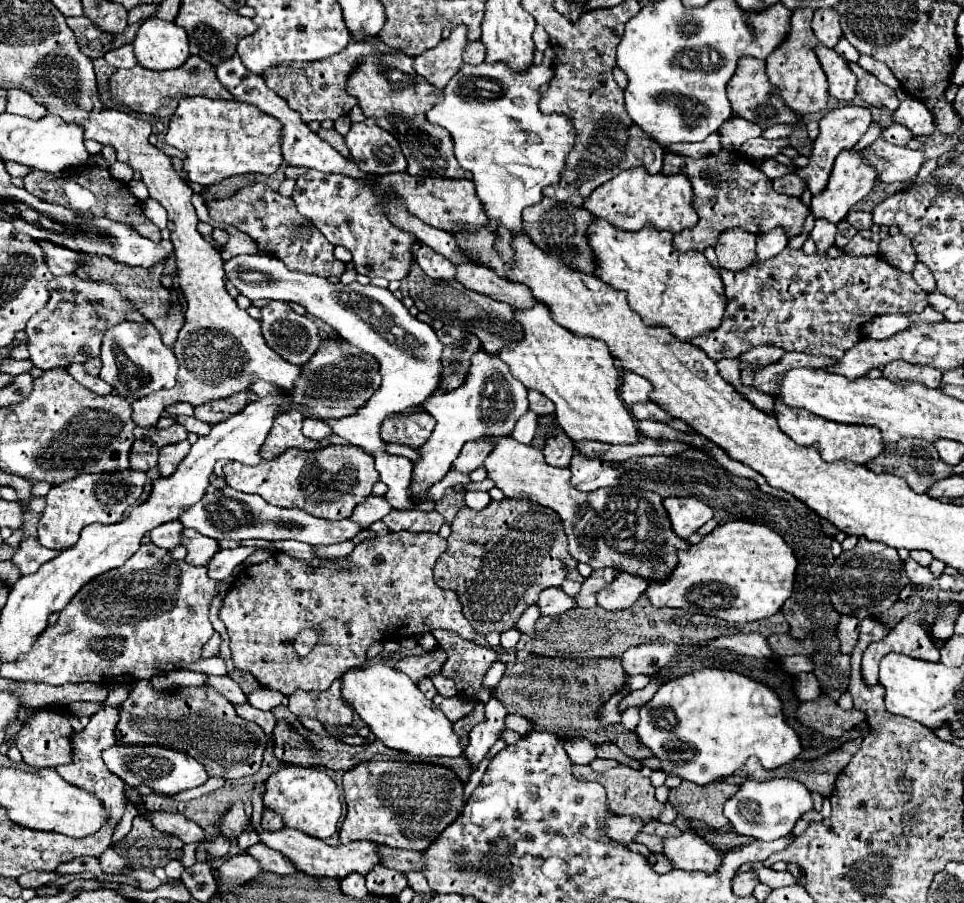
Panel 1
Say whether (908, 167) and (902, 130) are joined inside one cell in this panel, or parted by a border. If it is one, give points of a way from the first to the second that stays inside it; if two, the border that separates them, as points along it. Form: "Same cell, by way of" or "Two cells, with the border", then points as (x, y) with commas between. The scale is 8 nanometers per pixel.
Two cells, with the border (882, 138), (884, 138), (886, 141), (889, 141), (890, 143), (893, 143), (894, 145), (907, 146)

